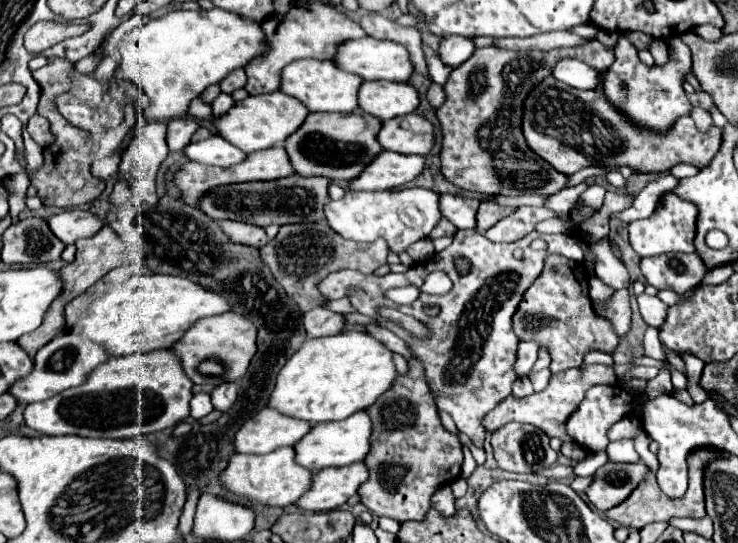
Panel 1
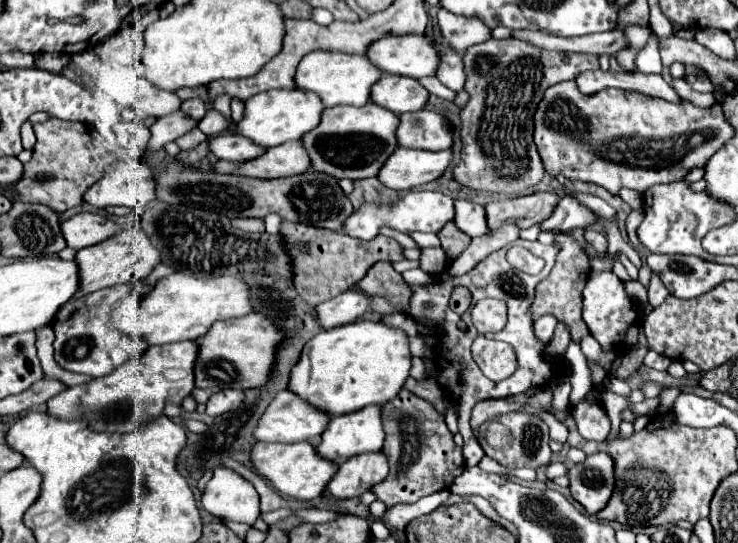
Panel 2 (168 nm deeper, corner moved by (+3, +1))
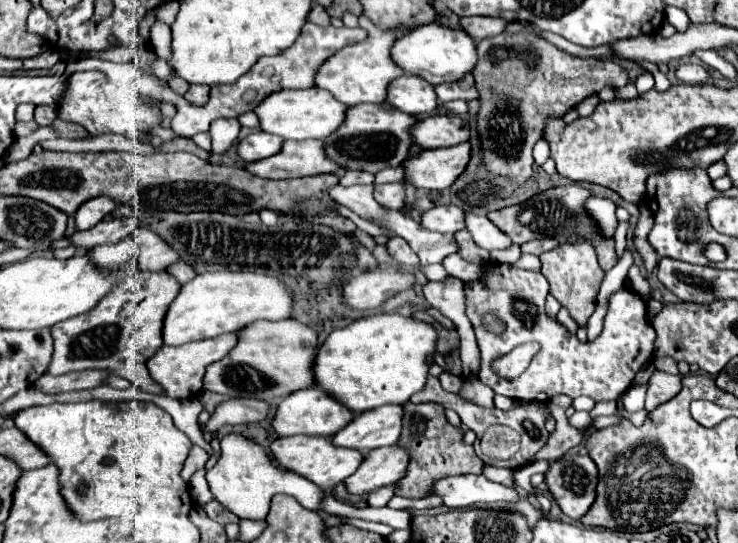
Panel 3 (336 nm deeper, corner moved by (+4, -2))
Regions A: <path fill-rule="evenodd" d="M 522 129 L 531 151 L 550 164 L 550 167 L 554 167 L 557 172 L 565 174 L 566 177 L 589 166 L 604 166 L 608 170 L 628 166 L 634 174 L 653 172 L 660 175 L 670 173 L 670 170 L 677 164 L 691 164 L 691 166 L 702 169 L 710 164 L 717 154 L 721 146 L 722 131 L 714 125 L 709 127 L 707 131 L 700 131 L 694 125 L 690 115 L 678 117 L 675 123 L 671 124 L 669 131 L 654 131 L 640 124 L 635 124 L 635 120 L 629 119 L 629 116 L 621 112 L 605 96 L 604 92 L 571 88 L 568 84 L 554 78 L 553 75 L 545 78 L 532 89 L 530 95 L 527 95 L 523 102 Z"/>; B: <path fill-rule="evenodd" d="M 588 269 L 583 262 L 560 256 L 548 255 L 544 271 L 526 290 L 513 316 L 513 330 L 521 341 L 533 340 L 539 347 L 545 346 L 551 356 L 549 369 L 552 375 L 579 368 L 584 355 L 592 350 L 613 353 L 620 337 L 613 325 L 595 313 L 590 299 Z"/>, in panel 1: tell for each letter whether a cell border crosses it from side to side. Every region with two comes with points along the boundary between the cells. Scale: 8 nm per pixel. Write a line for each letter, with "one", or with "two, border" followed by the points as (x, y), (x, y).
A: one
B: one

